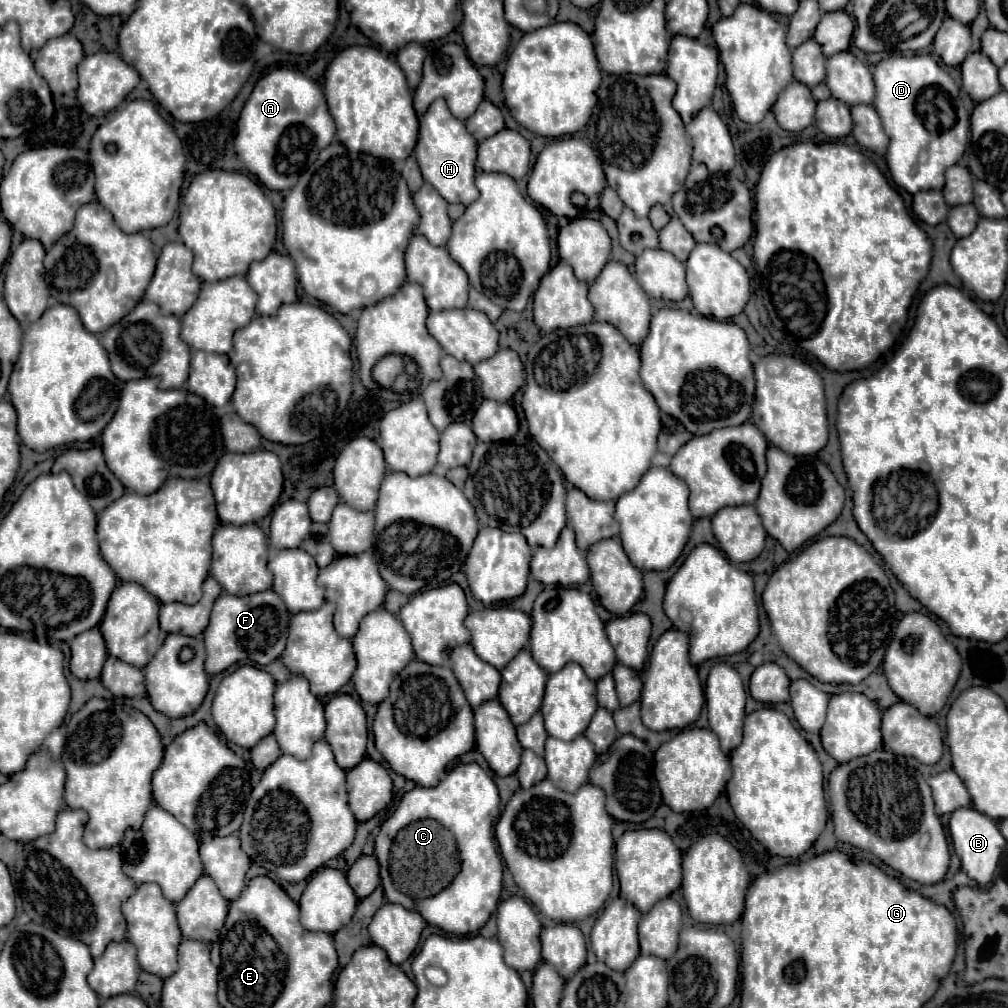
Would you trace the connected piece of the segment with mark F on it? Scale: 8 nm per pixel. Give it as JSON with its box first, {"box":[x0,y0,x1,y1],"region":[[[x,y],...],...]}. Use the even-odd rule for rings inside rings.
{"box":[204,590,290,674],"region":[[[274,590],[250,594],[250,596],[232,596],[220,594],[218,602],[214,602],[214,610],[210,616],[210,624],[204,630],[206,642],[206,672],[220,674],[236,662],[250,660],[260,666],[276,660],[288,638],[290,612],[286,610],[282,598]]]}

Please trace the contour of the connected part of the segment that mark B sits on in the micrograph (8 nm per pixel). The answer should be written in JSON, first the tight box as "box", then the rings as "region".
{"box":[950,808,1006,886],"region":[[[958,808],[950,816],[950,836],[952,836],[954,852],[960,856],[962,868],[966,870],[966,874],[970,878],[974,878],[978,884],[986,886],[994,876],[1002,848],[1006,846],[1006,840],[1000,834],[996,822],[992,818],[988,818],[986,814],[974,810],[974,808]]]}

